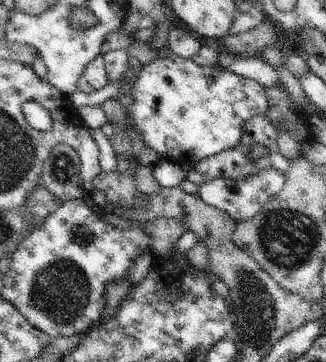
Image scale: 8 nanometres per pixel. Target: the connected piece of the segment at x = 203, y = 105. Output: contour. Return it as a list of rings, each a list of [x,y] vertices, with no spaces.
[[[170,54],[141,67],[133,85],[133,103],[130,107],[121,105],[114,98],[107,99],[100,107],[114,130],[122,131],[127,136],[133,131],[141,133],[144,143],[154,149],[160,158],[187,172],[203,159],[239,146],[244,123],[255,115],[266,113],[268,109],[267,89],[258,81],[239,76],[223,66],[200,67],[191,59]]]

